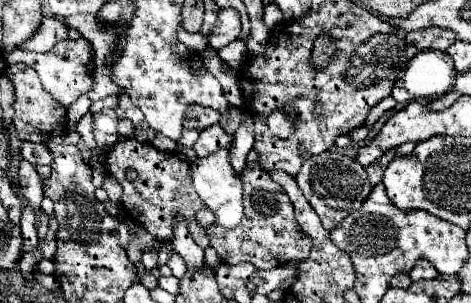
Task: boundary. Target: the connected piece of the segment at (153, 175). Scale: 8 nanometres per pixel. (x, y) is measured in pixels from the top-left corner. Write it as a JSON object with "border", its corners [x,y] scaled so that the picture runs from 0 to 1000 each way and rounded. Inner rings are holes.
{"border":[[[268,459],[259,472],[246,472],[229,498],[229,564],[259,611],[259,630],[263,630],[259,637],[259,683],[285,736],[306,743],[335,795],[361,795],[369,710],[386,703],[399,729],[412,795],[429,822],[442,815],[437,762],[412,729],[412,703],[420,690],[439,683],[412,630],[412,611],[403,591],[403,538],[382,531],[378,512],[369,512],[369,505],[335,498],[331,485],[323,485],[314,472],[293,472],[289,459]],[[272,558],[285,558],[293,571],[293,584],[285,597],[276,597],[268,584]]]}

